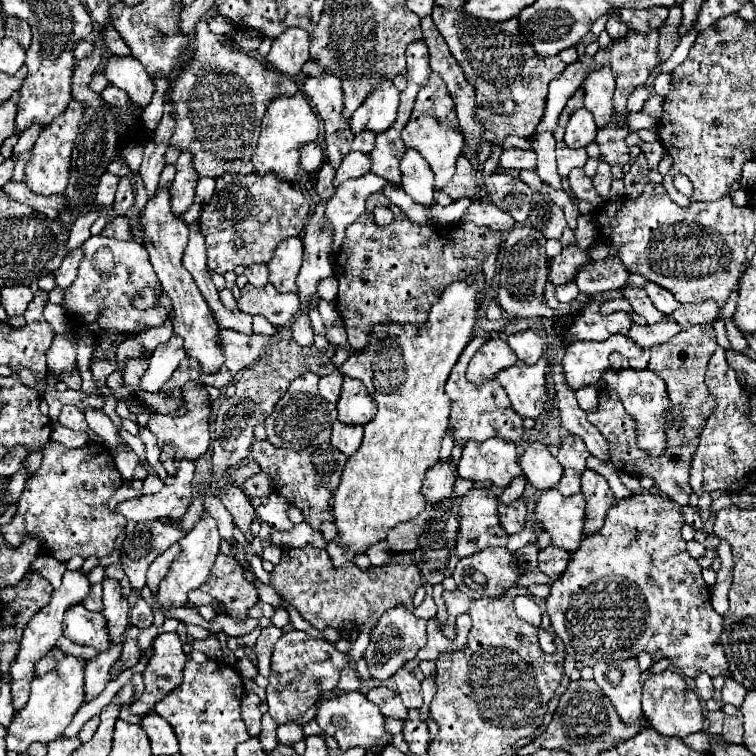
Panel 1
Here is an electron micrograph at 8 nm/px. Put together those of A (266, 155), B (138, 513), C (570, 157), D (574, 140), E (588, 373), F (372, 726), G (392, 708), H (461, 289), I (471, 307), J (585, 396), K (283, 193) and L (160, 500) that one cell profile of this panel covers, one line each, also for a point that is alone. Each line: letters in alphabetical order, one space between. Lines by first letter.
A
B L
C
D
E
F
G
H I
J
K

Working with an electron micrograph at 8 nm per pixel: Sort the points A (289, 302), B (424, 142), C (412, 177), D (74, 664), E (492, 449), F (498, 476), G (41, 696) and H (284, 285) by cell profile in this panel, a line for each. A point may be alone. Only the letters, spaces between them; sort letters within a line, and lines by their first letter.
A
B
C
D G
E F
H

